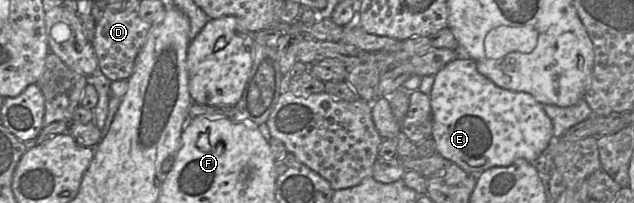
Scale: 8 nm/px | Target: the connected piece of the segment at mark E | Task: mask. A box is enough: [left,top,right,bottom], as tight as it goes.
[430,58,553,176]

